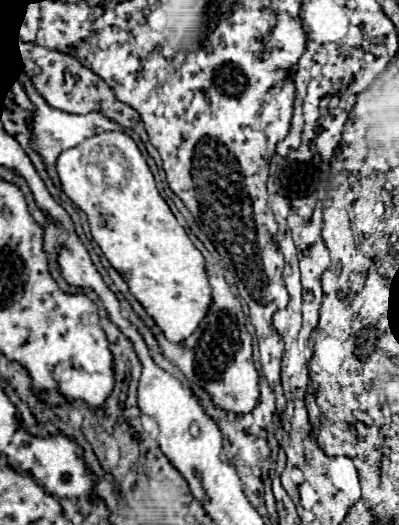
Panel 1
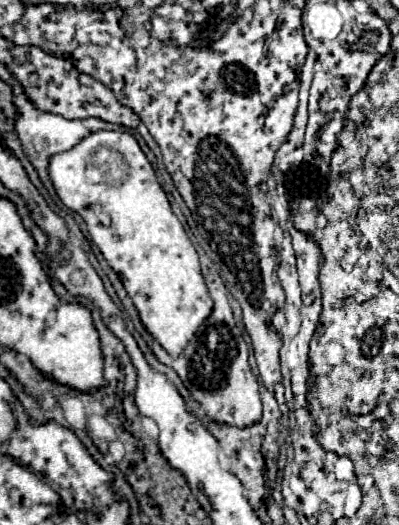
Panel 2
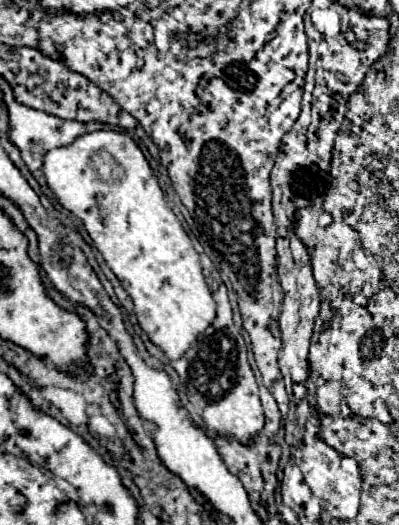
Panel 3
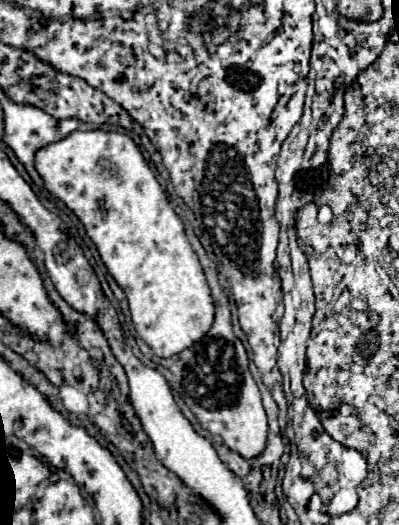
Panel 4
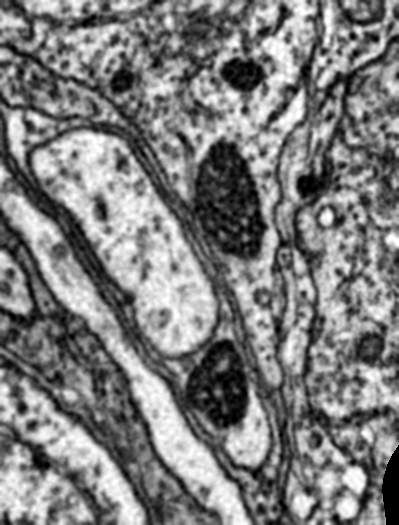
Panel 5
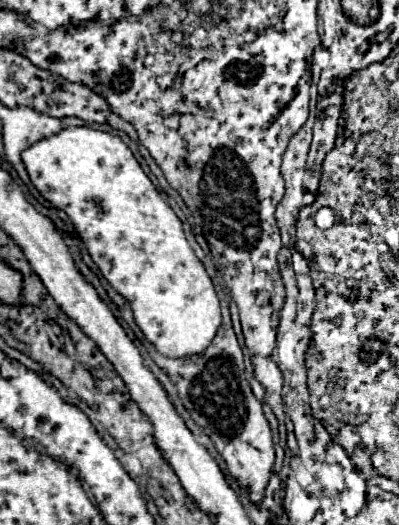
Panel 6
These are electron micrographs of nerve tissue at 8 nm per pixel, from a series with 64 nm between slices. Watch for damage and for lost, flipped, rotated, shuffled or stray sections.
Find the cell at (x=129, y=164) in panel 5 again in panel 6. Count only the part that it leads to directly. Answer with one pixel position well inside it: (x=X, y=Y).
(x=138, y=241)

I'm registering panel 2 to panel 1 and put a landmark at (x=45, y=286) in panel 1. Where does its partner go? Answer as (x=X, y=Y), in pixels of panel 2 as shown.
(x=46, y=288)

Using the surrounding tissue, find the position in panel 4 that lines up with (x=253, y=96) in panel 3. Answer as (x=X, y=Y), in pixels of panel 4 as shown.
(x=255, y=98)

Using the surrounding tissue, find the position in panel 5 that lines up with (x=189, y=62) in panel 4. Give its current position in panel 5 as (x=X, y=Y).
(x=189, y=61)

